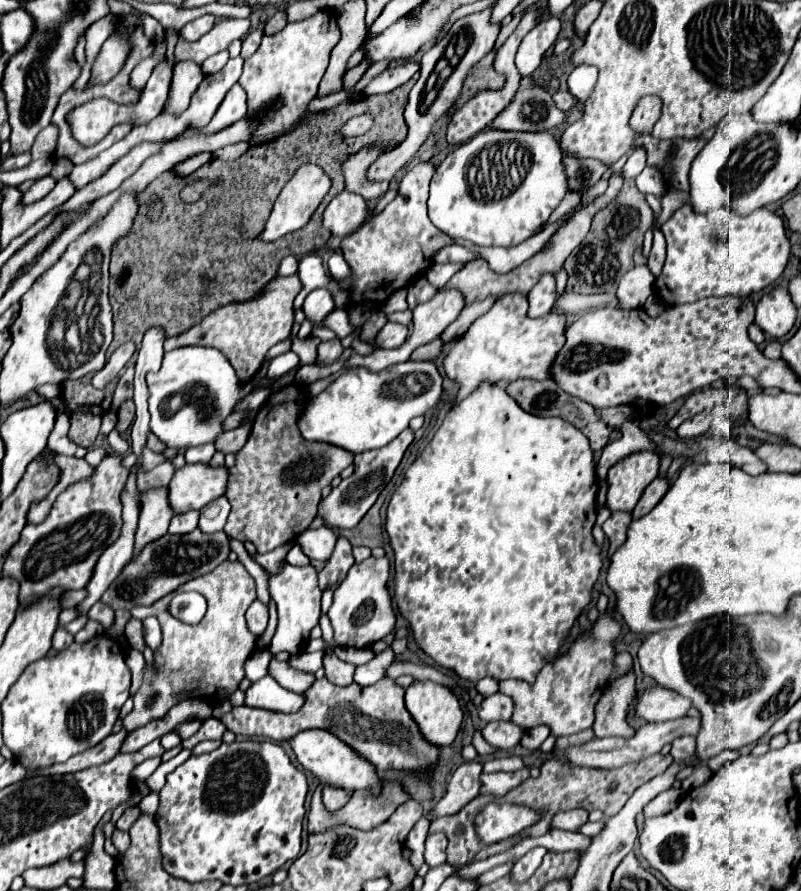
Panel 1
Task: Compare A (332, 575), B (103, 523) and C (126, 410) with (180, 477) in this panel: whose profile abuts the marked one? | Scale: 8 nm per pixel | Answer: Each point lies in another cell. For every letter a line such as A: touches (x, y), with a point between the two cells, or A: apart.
A: apart
B: apart
C: apart

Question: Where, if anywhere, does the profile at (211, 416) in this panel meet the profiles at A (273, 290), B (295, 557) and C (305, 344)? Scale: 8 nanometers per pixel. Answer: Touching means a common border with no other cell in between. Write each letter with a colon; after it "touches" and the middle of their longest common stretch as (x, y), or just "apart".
A: touches (221, 352)
B: apart
C: apart

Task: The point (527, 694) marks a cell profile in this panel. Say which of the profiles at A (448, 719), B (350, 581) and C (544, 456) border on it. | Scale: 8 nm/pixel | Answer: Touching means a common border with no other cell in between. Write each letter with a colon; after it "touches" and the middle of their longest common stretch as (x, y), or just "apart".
A: apart
B: apart
C: touches (535, 677)

